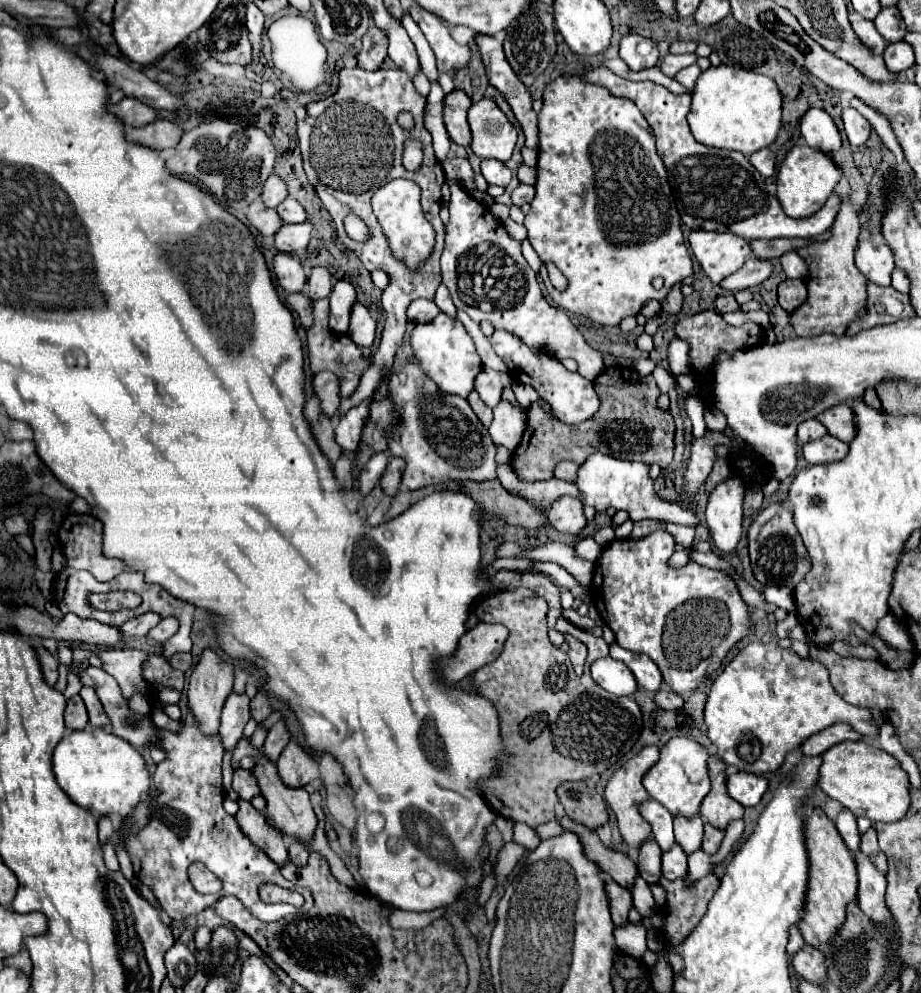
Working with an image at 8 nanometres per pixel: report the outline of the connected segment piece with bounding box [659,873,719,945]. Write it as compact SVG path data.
M709 873L689 889L685 889L685 877L677 881L661 879L659 883L667 889L667 907L663 909L665 939L671 937L673 945L679 945L705 915L707 903L719 887L719 879Z

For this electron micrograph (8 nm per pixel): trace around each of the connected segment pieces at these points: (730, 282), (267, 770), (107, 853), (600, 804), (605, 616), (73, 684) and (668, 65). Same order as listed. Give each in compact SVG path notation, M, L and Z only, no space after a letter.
M749 257L745 261L745 265L729 275L721 287L729 289L729 291L739 291L739 289L749 289L749 287L755 287L755 285L761 285L765 279L769 279L773 273L773 265L771 261L765 261L765 259L757 259L757 257Z
M241 739L233 757L235 761L241 759L243 755L259 755L259 765L253 769L255 771L255 777L259 779L259 787L261 794L267 801L267 818L270 823L275 823L275 827L279 831L283 831L285 835L291 835L291 837L297 837L301 843L307 843L311 837L313 837L313 831L317 827L317 817L315 817L315 811L313 811L313 805L311 805L311 799L309 799L309 793L305 789L291 789L291 787L285 787L279 779L279 775L275 773L275 765L271 761L267 761L263 757L261 751L253 749L249 745L249 739Z
M103 843L103 857L105 857L107 869L119 869L119 863L117 863L117 855L115 855L115 849L113 849L113 843Z
M585 781L563 783L557 789L557 795L567 817L575 823L581 823L589 829L597 829L609 821L603 795L595 793L595 789L591 789Z
M653 531L643 539L615 539L597 561L591 583L591 597L601 619L615 633L615 641L633 653L651 657L663 673L665 687L683 695L697 689L713 671L717 671L729 649L751 635L751 611L741 599L733 579L727 573L687 563L685 567L671 567L667 561L675 551L675 541L669 531Z
M69 671L67 675L67 689L63 691L63 695L65 695L65 699L71 699L73 695L77 695L79 691L81 691L81 681L79 681L79 677L73 673L73 671Z
M691 53L691 55L665 55L663 61L661 61L661 71L667 75L667 77L675 77L677 71L693 65L697 61L697 55Z

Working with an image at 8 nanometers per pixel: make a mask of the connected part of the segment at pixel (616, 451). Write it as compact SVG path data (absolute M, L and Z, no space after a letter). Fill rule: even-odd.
M613 365L607 367L593 383L595 391L601 395L601 407L595 417L587 419L587 423L565 425L551 417L541 403L533 403L527 409L527 429L513 457L513 471L521 481L535 483L551 479L559 461L567 459L581 465L595 451L625 461L645 461L649 465L657 463L659 467L667 467L671 463L675 423L667 411L661 411L655 405L661 391L653 375L641 377L635 369Z

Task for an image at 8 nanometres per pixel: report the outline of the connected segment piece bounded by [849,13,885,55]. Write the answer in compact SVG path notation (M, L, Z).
M853 13L849 15L849 21L851 21L851 27L853 27L855 35L861 39L861 43L865 47L869 47L875 55L881 55L885 51L885 39L879 35L873 21L863 19L859 15L853 15Z

